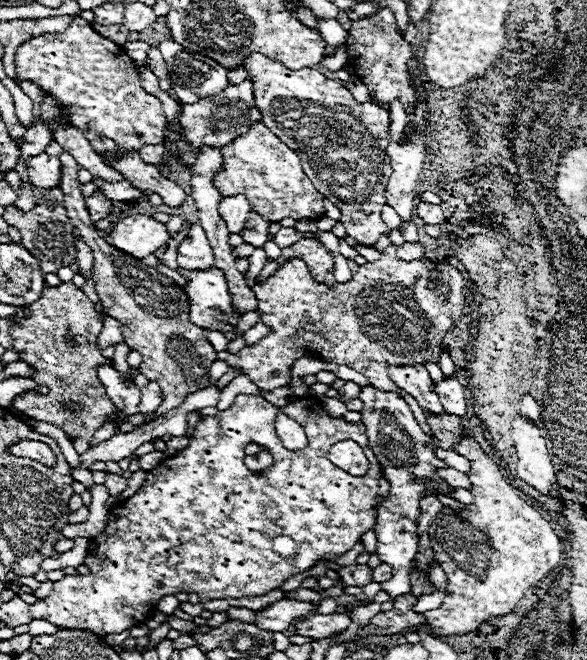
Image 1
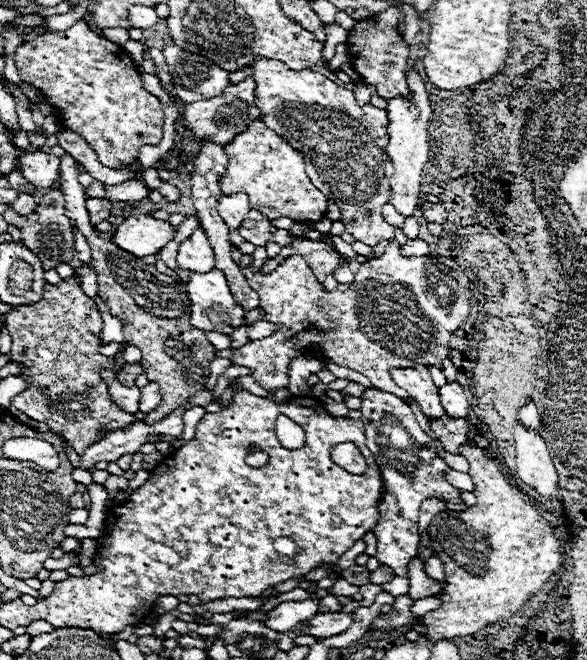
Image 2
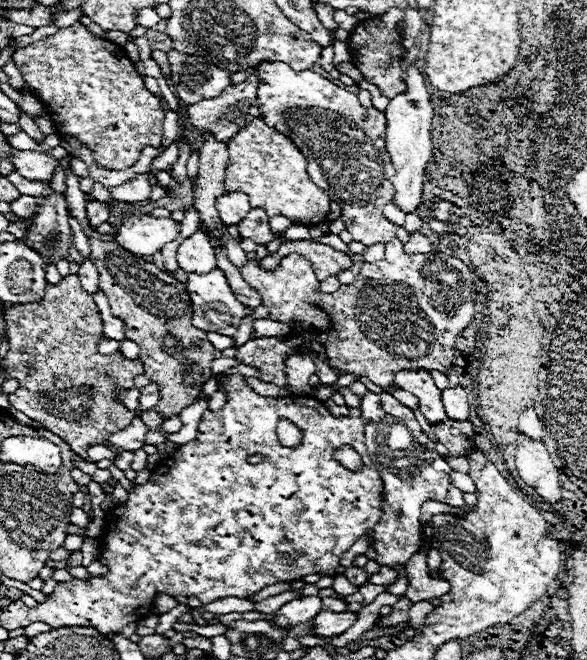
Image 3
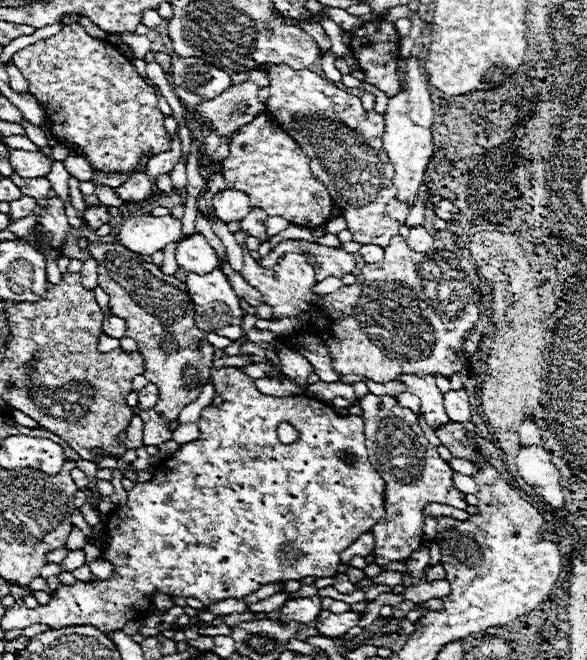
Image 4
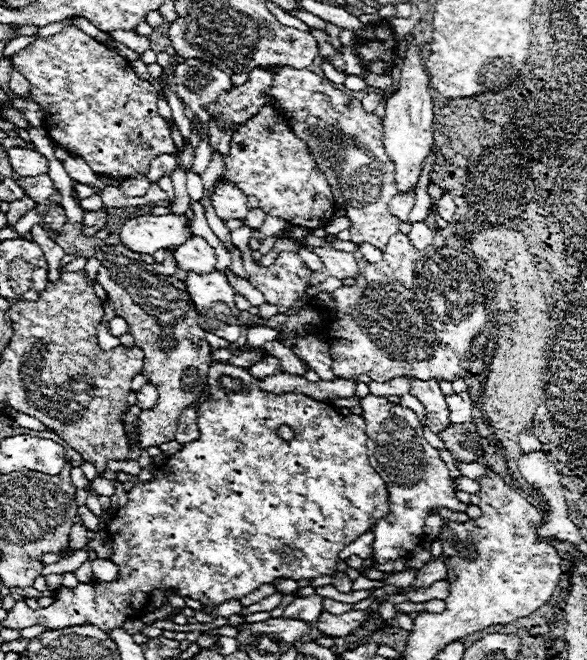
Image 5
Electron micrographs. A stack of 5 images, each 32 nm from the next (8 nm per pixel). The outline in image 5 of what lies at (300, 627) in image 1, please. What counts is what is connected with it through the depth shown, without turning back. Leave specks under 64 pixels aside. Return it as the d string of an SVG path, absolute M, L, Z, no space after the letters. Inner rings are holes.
M350 610L344 614L330 614L330 612L322 612L322 616L318 616L316 628L330 638L342 638L346 634L350 634L354 628L358 628L364 620L366 620L368 612L358 612L358 610Z

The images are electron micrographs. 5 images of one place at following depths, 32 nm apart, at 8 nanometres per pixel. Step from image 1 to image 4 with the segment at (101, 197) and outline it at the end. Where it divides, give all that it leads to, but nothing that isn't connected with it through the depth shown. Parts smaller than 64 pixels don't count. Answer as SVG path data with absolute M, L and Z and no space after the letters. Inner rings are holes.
M100 204L100 206L88 206L86 212L84 212L84 220L86 220L86 226L88 230L98 230L102 224L106 224L110 218L108 214L108 206Z

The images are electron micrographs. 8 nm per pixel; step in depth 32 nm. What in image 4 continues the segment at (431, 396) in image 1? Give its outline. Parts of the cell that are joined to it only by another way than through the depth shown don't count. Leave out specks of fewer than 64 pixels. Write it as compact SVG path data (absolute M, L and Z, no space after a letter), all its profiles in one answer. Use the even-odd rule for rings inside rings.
M400 374L398 380L406 384L406 390L420 398L422 402L422 414L430 426L442 426L448 420L444 398L440 388L436 386L436 380L432 376L416 376L416 374Z

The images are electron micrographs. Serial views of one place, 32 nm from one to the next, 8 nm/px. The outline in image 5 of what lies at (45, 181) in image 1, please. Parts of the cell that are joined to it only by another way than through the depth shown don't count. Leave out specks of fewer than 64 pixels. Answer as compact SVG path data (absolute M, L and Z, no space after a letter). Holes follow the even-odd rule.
M8 148L10 164L18 176L38 176L48 172L48 160L36 150Z

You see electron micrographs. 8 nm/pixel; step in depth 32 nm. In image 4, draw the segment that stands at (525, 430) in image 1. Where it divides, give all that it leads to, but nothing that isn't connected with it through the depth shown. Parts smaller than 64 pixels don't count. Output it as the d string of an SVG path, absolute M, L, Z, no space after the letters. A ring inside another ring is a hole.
M542 446L520 448L516 456L516 466L522 480L532 486L544 502L552 508L562 508L564 494L560 486L560 474L550 460L550 454Z

